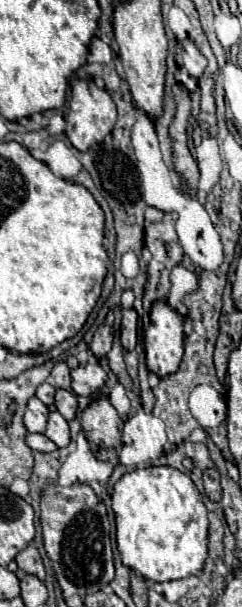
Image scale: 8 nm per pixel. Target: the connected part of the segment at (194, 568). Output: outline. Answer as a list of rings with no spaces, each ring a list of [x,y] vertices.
[[[147,467],[135,469],[125,473],[113,493],[113,513],[115,513],[115,527],[117,527],[117,549],[123,559],[123,565],[129,569],[139,571],[149,581],[171,581],[189,575],[199,575],[203,563],[207,559],[207,509],[203,499],[195,487],[195,483],[181,471],[173,467]]]

